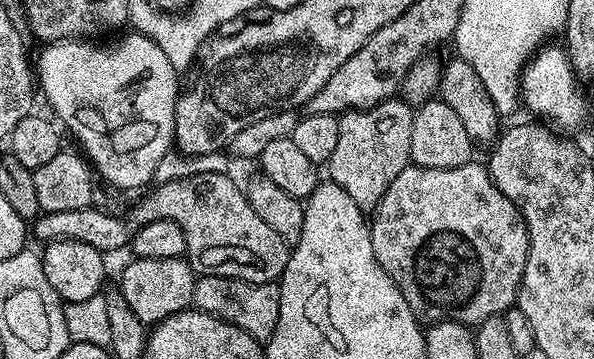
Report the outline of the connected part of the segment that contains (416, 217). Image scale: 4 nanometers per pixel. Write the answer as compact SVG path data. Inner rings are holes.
M408 163L401 171L401 175L397 175L397 179L393 179L393 183L389 183L389 191L385 191L385 195L373 210L375 218L372 216L369 221L373 255L377 255L377 263L381 263L381 267L385 267L385 271L393 279L393 283L397 283L397 287L403 292L408 303L413 307L419 307L422 301L428 301L429 304L444 309L447 312L444 314L450 320L468 327L478 327L485 319L498 317L516 304L521 279L525 275L525 263L529 251L527 224L521 211L493 183L490 168L486 164L475 164L468 163L452 169L426 169L420 165Z

